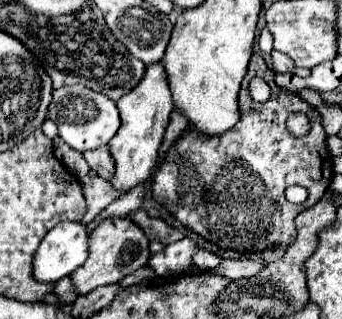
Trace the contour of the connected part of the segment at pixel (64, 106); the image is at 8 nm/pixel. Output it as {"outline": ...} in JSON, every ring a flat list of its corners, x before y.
{"outline":[[63,86,63,88,55,90,47,116,57,124,59,136,71,148,75,148,79,152,95,150,99,146,109,144,109,140,117,134,117,130,121,126,117,104,111,98,107,98,105,94,99,94,91,88,81,88,81,86]]}

